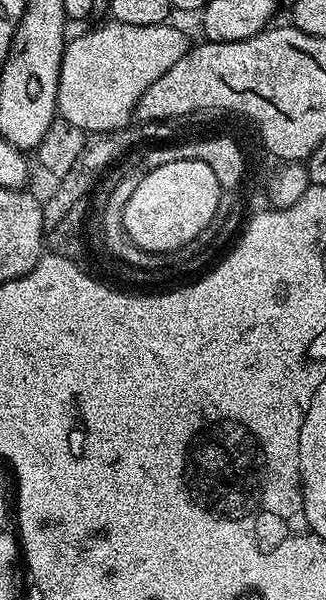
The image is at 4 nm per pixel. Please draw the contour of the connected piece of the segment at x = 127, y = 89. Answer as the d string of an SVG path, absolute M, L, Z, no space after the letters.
M106 22L106 26L81 34L74 42L72 39L61 61L57 109L64 121L86 132L116 132L128 127L143 92L191 49L191 42L177 26Z

